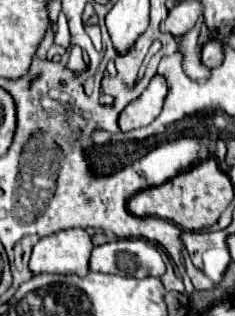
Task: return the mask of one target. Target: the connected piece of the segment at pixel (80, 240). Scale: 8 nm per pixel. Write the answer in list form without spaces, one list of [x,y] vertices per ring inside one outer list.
[[[68,228],[46,236],[34,246],[30,268],[34,274],[88,274],[92,252],[90,234],[82,228]]]

